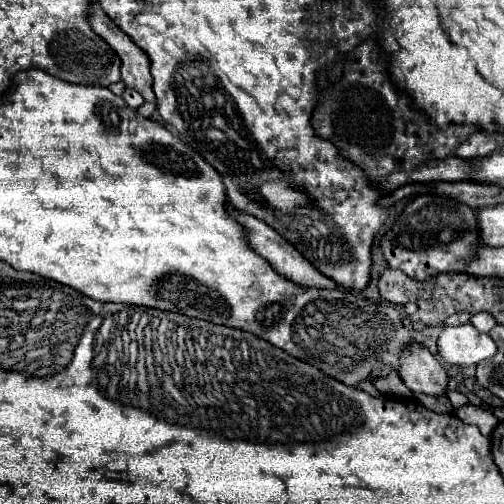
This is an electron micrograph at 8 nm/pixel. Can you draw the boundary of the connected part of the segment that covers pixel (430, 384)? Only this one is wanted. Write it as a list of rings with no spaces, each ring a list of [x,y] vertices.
[[[411,342],[411,346],[401,352],[397,370],[405,386],[413,392],[437,396],[447,390],[447,374],[443,366],[419,342]]]

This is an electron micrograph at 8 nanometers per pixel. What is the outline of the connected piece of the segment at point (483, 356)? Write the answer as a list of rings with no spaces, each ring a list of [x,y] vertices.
[[[471,324],[443,328],[437,338],[439,356],[453,366],[471,366],[495,356],[497,344],[491,336],[477,332]]]

